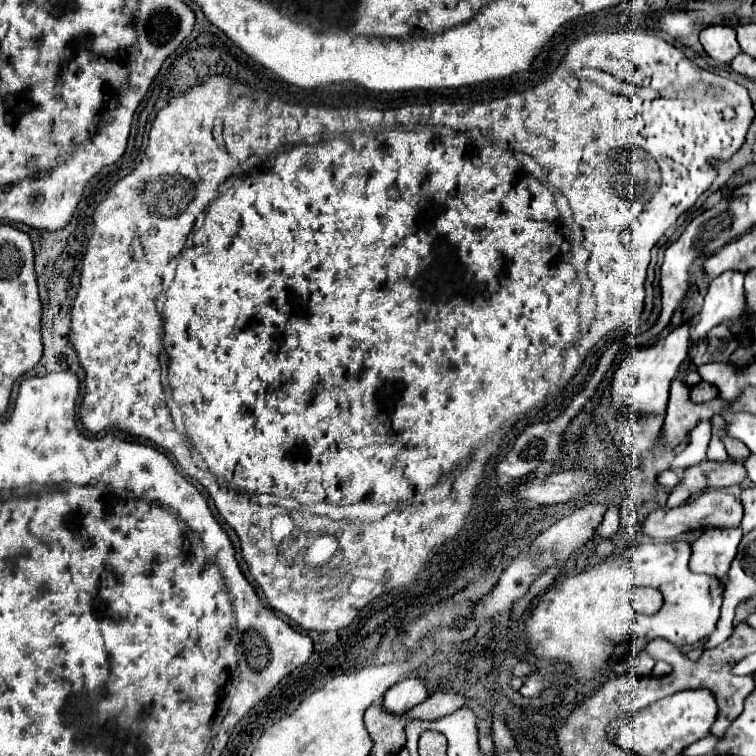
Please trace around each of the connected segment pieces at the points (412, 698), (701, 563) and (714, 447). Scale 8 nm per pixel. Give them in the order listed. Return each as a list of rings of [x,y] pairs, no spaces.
[[[407,677],[399,683],[395,683],[387,693],[383,695],[381,707],[385,707],[387,713],[393,715],[405,715],[411,707],[419,705],[429,697],[423,681],[419,677]]]
[[[709,527],[703,535],[691,545],[691,561],[689,567],[695,573],[705,573],[721,579],[729,567],[731,559],[735,559],[735,551],[741,543],[741,527],[735,529],[715,529]]]
[[[713,435],[713,437],[711,437],[711,443],[709,443],[707,459],[711,459],[711,461],[725,461],[727,457],[729,457],[729,455],[727,455],[727,449],[725,449],[723,441],[721,441],[717,435]]]

